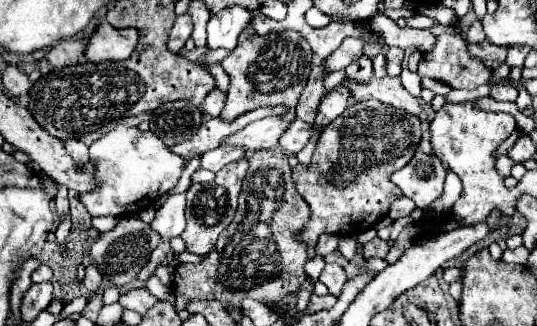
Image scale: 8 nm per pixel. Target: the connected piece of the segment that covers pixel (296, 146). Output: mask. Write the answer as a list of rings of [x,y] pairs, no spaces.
[[[294,119],[290,123],[290,127],[286,129],[286,133],[280,137],[278,141],[278,147],[286,153],[298,153],[304,149],[304,145],[308,143],[310,139],[310,123],[304,123],[300,119]]]

